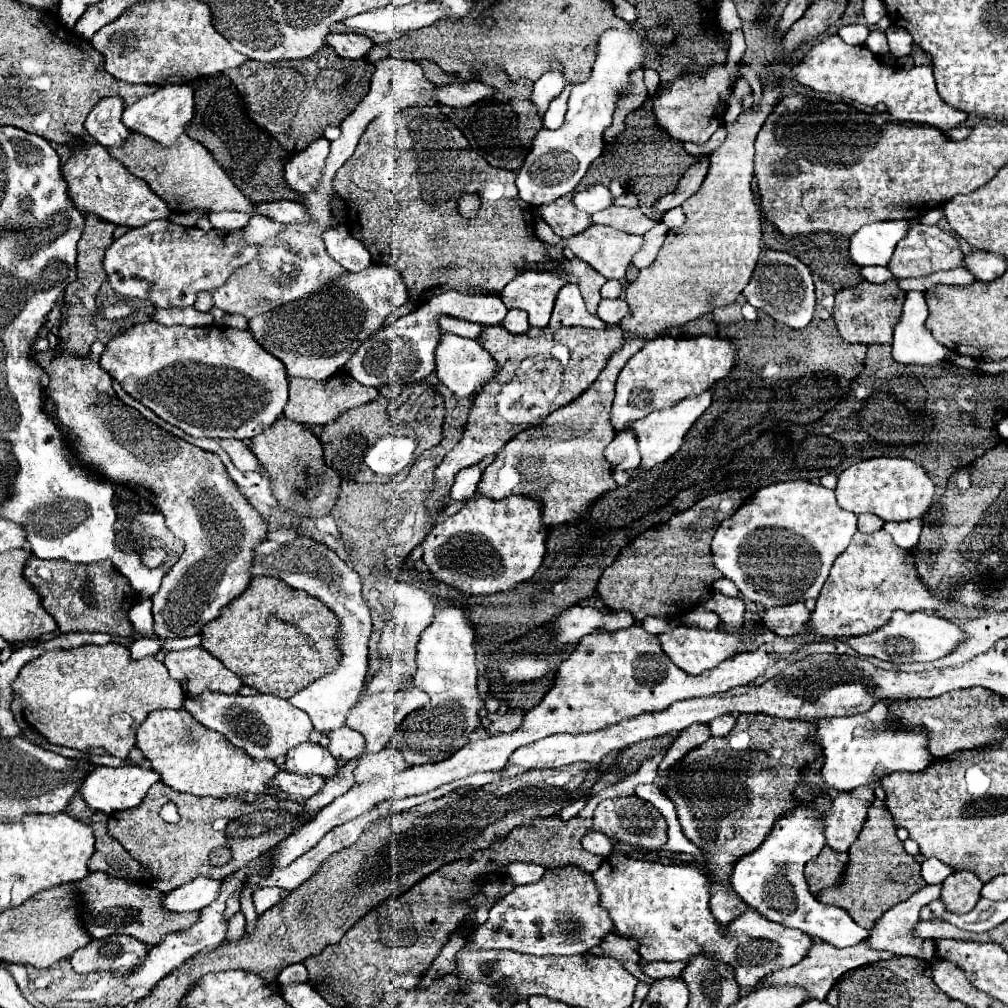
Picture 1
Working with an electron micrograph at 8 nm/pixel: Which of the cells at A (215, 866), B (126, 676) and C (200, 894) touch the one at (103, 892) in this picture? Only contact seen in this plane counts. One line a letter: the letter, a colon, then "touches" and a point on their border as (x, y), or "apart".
A: touches (152, 887)
B: apart
C: touches (175, 911)

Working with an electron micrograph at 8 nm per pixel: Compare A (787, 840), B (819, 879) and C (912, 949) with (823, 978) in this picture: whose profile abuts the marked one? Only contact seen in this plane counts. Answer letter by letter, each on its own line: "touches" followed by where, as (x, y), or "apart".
A: touches (838, 947)
B: apart
C: touches (878, 949)

